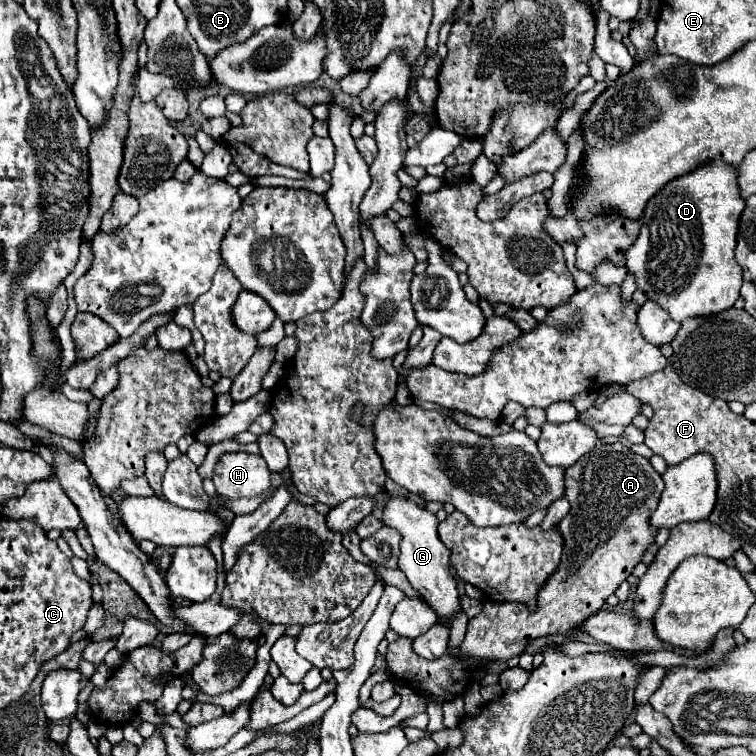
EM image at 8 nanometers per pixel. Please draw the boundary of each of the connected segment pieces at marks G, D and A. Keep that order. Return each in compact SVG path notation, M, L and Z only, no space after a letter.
M386 492L386 502L384 502L384 510L382 510L382 524L396 528L402 534L398 568L406 574L412 588L418 590L424 596L424 600L436 610L436 614L440 616L440 622L446 622L446 618L450 614L460 610L460 602L458 602L456 580L450 574L450 550L438 538L436 516L432 512L428 512L426 508L418 506L416 502L412 502L408 496Z
M708 162L698 170L680 176L666 184L644 208L642 228L626 252L626 268L634 276L638 290L646 294L648 300L654 300L660 308L666 308L676 322L682 322L690 316L712 316L734 306L740 296L742 286L742 268L734 260L738 218L744 210L744 200L738 198L736 186L736 168L722 162Z
M598 442L578 464L566 468L564 496L570 502L570 514L558 524L564 538L564 556L556 572L538 592L538 608L528 610L522 602L484 602L482 612L468 624L460 654L446 652L436 660L418 656L412 648L412 640L388 630L386 638L390 646L386 662L390 676L426 700L452 702L466 694L472 676L478 674L486 662L508 662L520 656L530 640L574 630L604 606L606 598L630 576L632 568L642 560L642 552L654 542L656 530L650 528L648 518L658 506L662 490L664 482L646 458L634 454L620 442Z

